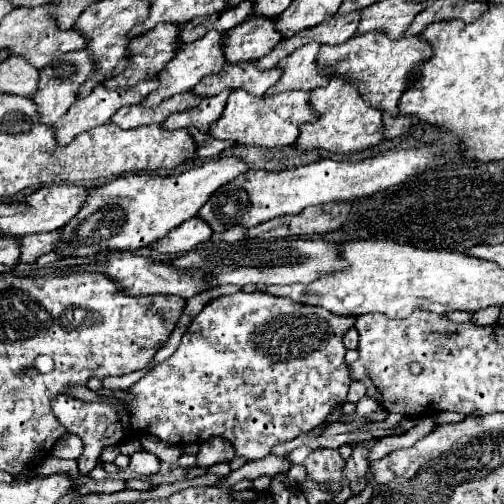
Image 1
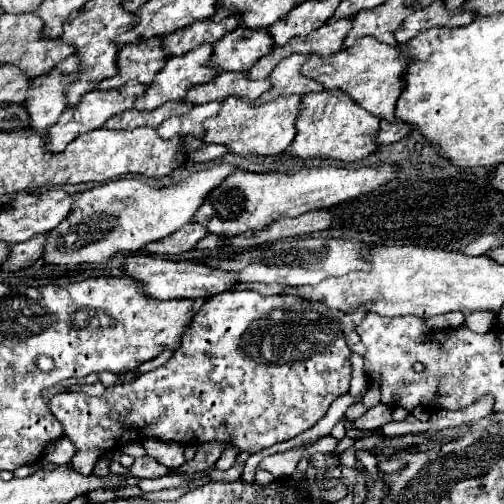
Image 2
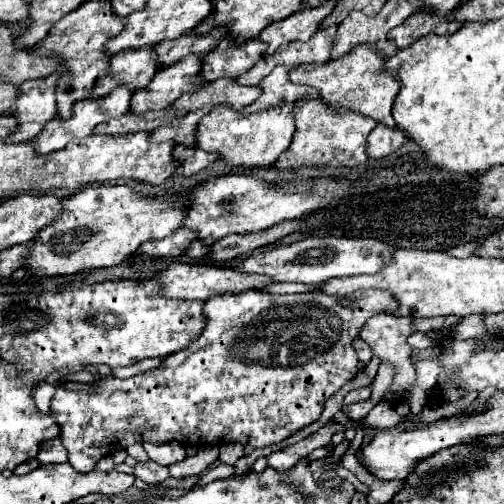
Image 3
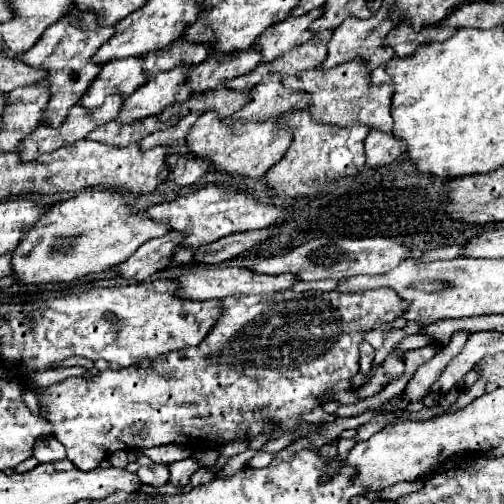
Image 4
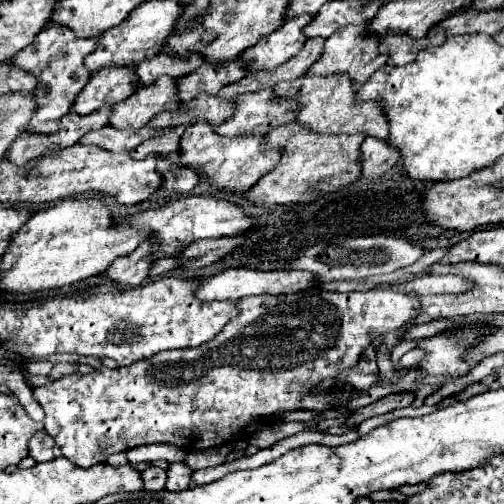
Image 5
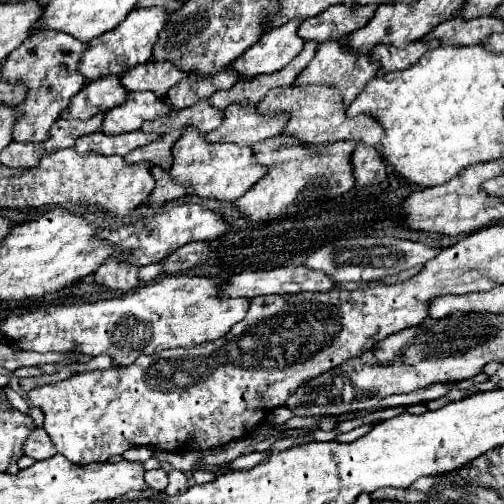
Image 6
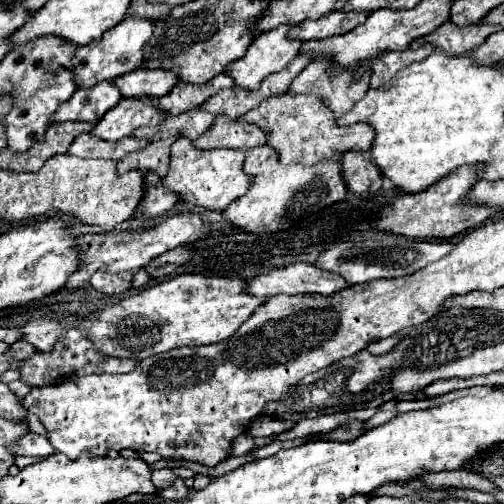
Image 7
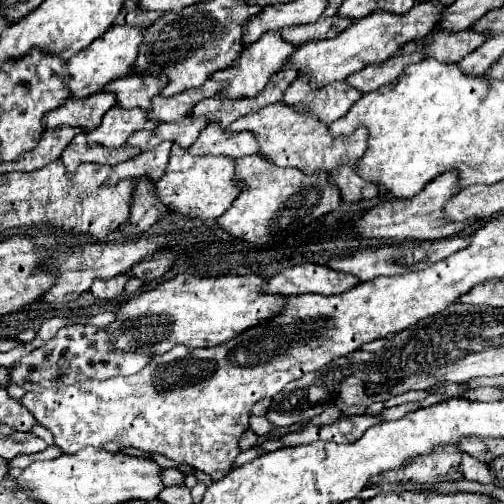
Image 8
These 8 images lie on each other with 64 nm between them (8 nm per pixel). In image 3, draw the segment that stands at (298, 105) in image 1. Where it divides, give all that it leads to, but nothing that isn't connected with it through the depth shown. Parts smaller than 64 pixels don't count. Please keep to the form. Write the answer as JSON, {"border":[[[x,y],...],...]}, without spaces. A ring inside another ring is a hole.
{"border":[[[284,102],[276,108],[264,112],[242,114],[232,106],[216,106],[198,124],[198,146],[208,152],[220,152],[230,164],[240,164],[248,168],[270,166],[278,156],[290,146],[294,136],[294,102]]]}

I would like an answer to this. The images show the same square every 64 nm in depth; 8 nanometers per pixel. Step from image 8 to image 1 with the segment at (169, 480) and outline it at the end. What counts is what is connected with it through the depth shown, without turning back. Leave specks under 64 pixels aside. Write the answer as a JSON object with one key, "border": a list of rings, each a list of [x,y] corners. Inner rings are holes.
{"border":[[[136,452],[130,456],[130,470],[136,472],[138,476],[150,476],[150,474],[156,474],[160,468],[160,460],[150,454],[150,452]]]}

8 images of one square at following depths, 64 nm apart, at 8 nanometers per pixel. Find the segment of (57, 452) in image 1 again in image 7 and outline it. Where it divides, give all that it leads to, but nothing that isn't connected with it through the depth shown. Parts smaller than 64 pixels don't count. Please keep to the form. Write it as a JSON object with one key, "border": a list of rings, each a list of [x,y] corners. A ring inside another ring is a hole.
{"border":[[[28,432],[28,436],[22,436],[16,444],[12,444],[12,452],[16,452],[18,456],[48,458],[48,456],[54,454],[56,450],[52,448],[52,444],[48,444],[46,436],[42,436],[42,434],[34,434],[34,432]]]}

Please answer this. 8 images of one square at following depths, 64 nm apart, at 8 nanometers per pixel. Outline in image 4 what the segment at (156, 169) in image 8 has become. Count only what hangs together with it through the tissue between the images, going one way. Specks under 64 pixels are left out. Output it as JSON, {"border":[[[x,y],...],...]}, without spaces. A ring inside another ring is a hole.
{"border":[[[192,112],[192,114],[184,116],[178,124],[174,124],[170,128],[164,128],[164,130],[158,130],[154,134],[148,134],[144,140],[140,140],[140,146],[142,148],[152,148],[152,146],[166,144],[166,146],[172,146],[178,152],[188,152],[186,134],[200,116],[202,116],[202,112]]]}

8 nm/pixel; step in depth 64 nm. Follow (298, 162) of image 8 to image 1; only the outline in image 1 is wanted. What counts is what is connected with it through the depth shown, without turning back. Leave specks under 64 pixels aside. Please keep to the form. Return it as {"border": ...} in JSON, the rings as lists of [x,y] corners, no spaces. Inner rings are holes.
{"border":[[[372,30],[366,34],[352,36],[344,44],[322,46],[320,64],[324,64],[324,68],[328,68],[328,74],[332,72],[334,76],[338,76],[338,74],[352,76],[356,80],[360,94],[366,98],[368,104],[398,116],[398,100],[400,100],[402,92],[406,92],[406,88],[414,82],[418,70],[432,54],[434,52],[432,52],[428,40],[420,38],[420,34],[392,40],[386,32]]]}

